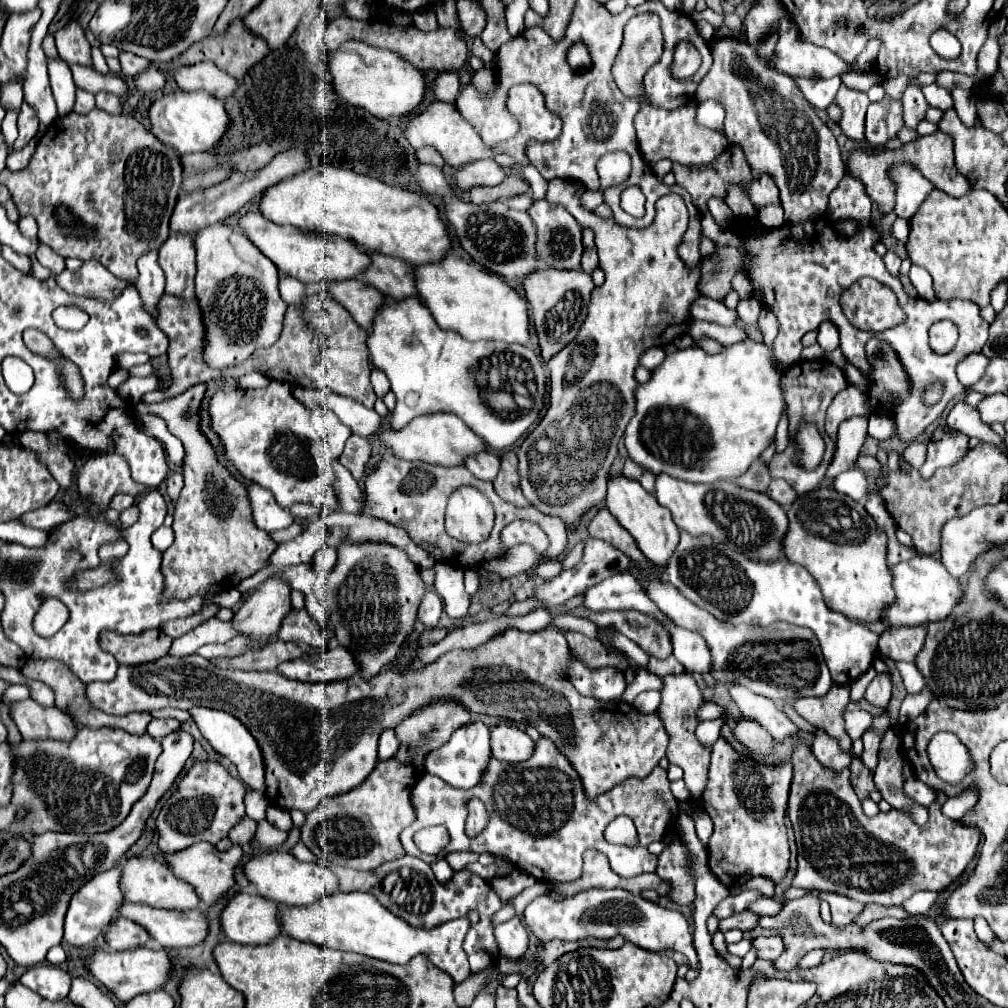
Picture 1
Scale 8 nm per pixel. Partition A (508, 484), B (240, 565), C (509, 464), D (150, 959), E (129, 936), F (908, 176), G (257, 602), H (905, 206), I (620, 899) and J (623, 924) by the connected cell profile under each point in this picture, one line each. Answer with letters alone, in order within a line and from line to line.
A C
B
D
E
F H
G
I J

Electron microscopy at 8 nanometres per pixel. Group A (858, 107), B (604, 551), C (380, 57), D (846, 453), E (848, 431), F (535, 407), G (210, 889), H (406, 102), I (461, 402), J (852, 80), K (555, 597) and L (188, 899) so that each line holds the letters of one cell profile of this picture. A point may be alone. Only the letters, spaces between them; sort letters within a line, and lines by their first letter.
A
B K
C H
D E
F I
G
J
L

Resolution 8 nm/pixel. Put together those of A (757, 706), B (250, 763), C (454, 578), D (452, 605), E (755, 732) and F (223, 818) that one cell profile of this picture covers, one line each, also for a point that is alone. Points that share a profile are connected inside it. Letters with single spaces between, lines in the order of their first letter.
A
B
C D
E
F

